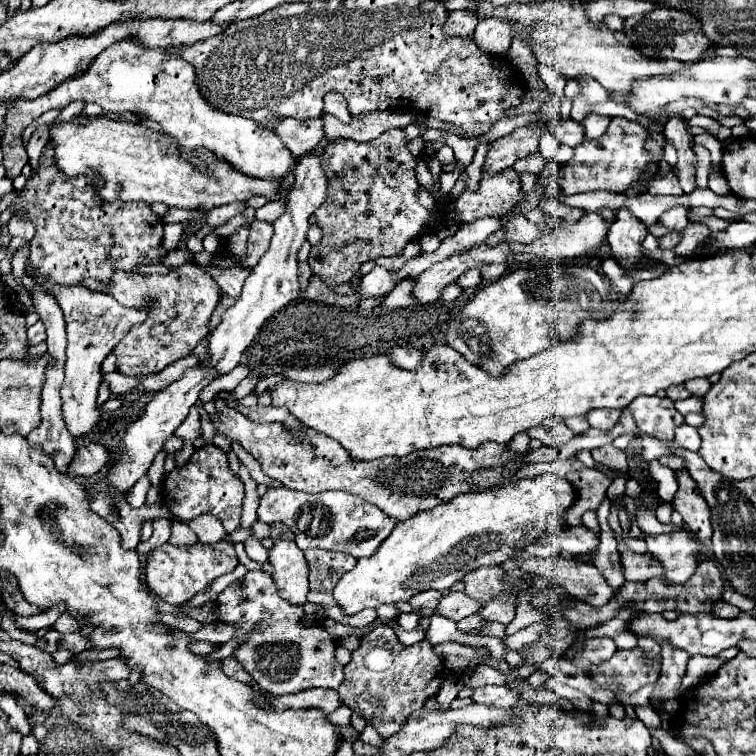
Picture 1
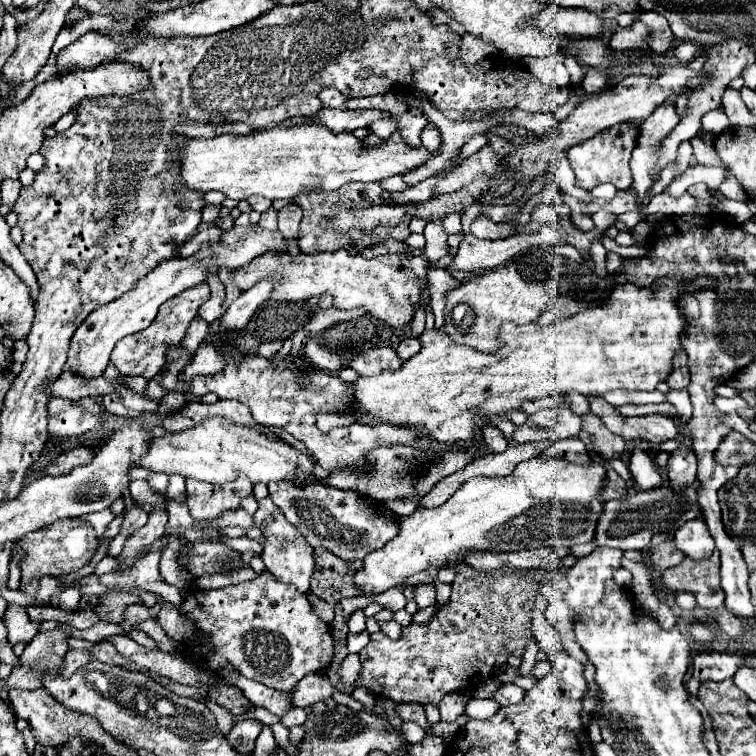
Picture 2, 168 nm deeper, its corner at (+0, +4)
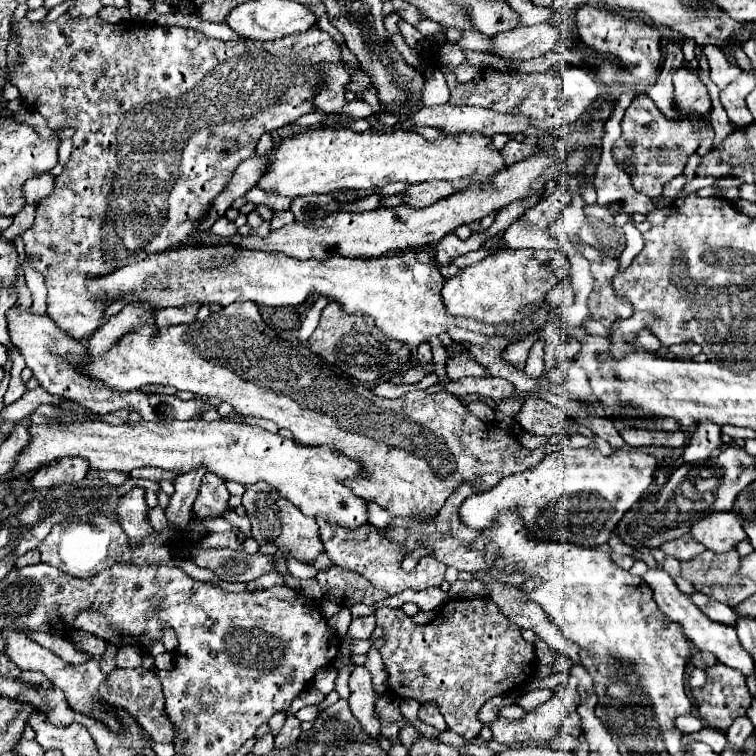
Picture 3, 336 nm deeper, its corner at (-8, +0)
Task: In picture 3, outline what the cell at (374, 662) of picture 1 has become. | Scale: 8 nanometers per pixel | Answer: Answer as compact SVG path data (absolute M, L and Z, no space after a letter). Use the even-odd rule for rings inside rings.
M490 597L448 599L442 605L438 617L428 625L412 623L412 619L402 609L381 607L374 614L376 622L384 629L384 645L380 647L380 655L388 671L392 693L402 699L416 699L418 703L436 703L448 727L468 741L478 737L482 729L478 711L488 699L516 691L522 685L528 685L532 679L536 667L534 645L520 635L520 627L508 621L508 617L500 613Z

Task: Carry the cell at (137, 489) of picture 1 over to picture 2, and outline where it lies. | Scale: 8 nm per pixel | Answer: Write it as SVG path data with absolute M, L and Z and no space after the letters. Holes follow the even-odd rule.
M108 508L100 513L91 513L84 517L80 517L82 521L88 521L96 531L96 539L98 539L98 547L102 547L104 543L104 531L110 525L110 521L114 519L114 513Z

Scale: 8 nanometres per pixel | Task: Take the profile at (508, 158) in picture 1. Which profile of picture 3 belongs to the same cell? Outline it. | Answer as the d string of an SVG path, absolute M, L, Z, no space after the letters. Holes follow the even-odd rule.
M430 181L430 183L418 183L410 185L406 191L400 193L402 203L410 207L428 207L440 199L446 199L454 193L452 183L448 181Z

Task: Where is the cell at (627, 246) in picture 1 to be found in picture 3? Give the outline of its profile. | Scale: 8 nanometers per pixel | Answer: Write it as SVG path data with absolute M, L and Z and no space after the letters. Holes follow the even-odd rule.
M698 57L686 61L674 75L674 97L676 107L688 115L688 113L702 113L708 115L712 111L712 99L708 95L706 85L698 77L700 61Z

